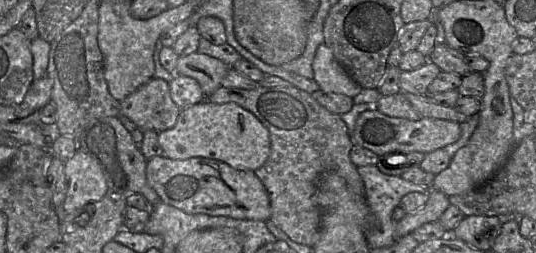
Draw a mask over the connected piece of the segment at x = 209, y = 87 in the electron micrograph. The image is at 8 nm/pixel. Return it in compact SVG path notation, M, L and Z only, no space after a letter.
M194 52L179 56L174 73L195 79L205 96L209 96L222 87L222 81L230 68L219 59Z

